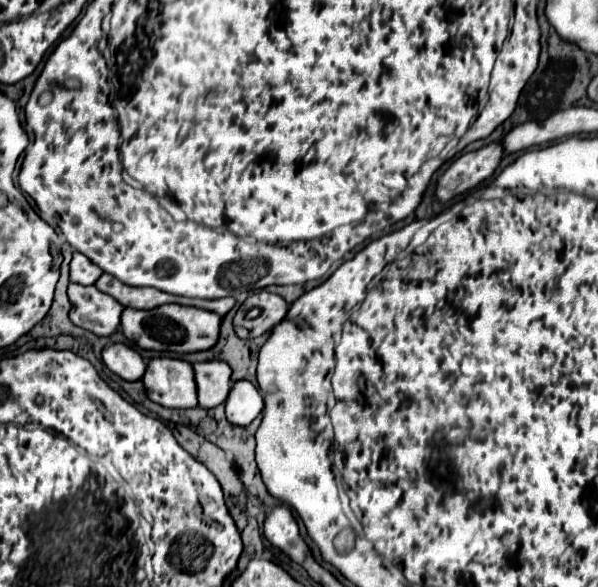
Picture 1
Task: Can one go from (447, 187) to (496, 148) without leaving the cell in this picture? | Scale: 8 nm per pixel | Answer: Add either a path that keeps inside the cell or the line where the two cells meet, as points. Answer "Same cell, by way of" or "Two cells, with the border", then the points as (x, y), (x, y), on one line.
Same cell, by way of (459, 180), (472, 165)

